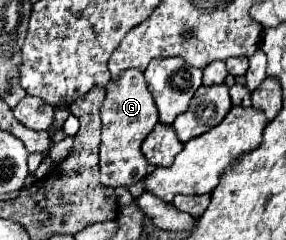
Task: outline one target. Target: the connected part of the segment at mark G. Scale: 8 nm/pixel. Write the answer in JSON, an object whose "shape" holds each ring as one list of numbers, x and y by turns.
{"shape":[[126,69,116,83,106,87,106,99,100,109,102,141,100,141,100,181,108,187,130,187,146,177,148,161,140,151,142,141,158,123,158,109,138,69]]}

